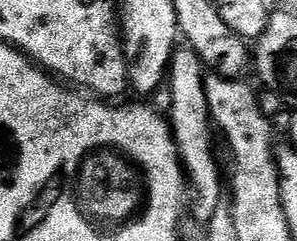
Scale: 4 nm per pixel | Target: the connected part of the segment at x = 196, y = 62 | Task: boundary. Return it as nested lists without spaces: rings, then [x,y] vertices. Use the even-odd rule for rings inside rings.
[[[175,49],[168,71],[168,87],[170,86],[168,121],[170,129],[174,132],[174,142],[178,145],[178,156],[186,172],[189,189],[192,191],[192,214],[194,210],[195,216],[202,224],[209,221],[212,212],[216,209],[216,202],[224,193],[222,174],[218,171],[217,160],[214,159],[215,131],[212,129],[212,119],[208,108],[206,79],[207,75],[204,73],[202,61],[195,50]]]

